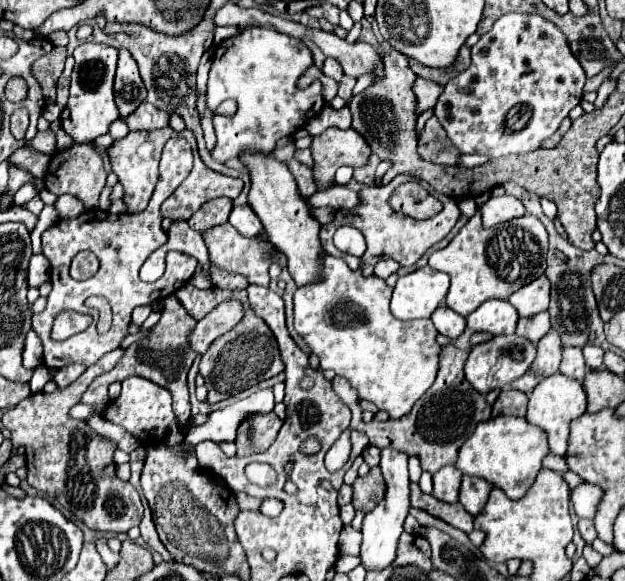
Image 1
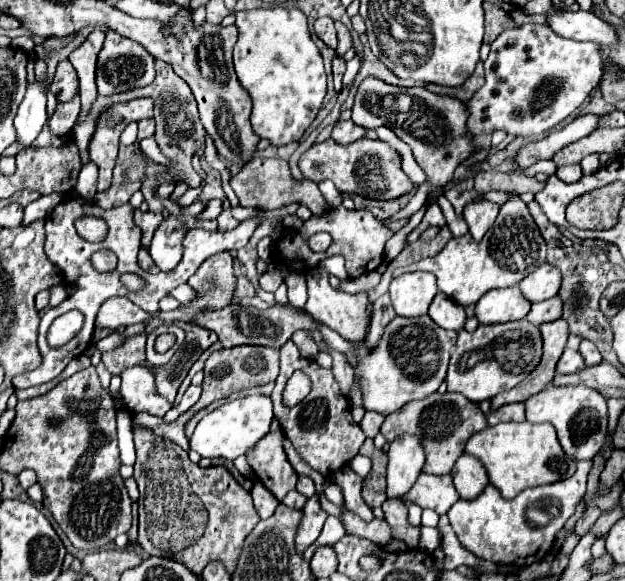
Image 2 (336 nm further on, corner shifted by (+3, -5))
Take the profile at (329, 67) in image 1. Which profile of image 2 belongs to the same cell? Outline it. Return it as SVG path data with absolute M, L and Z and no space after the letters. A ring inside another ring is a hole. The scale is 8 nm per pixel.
M336 56L334 62L332 62L332 74L334 74L334 86L336 90L340 90L342 86L342 74L346 70L346 60L342 56Z

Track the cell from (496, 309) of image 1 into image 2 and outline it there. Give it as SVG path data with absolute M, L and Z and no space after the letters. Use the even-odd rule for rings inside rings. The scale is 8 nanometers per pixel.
M518 286L496 288L476 302L476 318L480 324L522 320L530 312L530 306L532 304L524 294L520 294Z

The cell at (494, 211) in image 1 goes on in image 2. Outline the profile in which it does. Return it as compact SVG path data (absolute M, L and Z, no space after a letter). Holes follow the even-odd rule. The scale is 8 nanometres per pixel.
M474 200L474 202L466 204L466 208L464 208L464 220L468 222L474 240L482 240L482 236L486 234L486 230L496 220L498 208L500 206L494 204L494 202L490 202L490 200Z

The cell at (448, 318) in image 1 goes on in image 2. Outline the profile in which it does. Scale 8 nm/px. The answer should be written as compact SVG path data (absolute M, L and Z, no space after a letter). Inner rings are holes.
M438 292L430 304L428 316L446 330L462 330L464 322L466 322L466 312L460 304L456 304L454 300L450 300L448 296L444 296L442 292Z

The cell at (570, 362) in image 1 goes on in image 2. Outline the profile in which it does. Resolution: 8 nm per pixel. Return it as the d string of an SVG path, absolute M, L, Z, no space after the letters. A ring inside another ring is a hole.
M566 348L562 358L560 358L560 362L558 362L556 372L558 374L574 374L574 372L580 372L584 366L586 364L584 364L584 358L580 356L580 352Z

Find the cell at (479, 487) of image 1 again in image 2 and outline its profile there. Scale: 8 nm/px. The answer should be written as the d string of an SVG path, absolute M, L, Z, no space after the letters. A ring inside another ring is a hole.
M462 454L460 460L456 460L452 478L460 498L464 500L474 500L488 486L488 474L484 464L470 454Z

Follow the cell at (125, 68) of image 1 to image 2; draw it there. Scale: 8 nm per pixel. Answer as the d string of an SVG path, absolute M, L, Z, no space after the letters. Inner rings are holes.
M112 28L106 30L106 40L104 46L98 54L98 64L96 64L96 86L98 86L98 94L108 96L114 90L132 90L132 88L140 88L146 86L150 82L154 82L156 70L154 70L154 58L146 52L144 46L136 44L130 38L120 36L118 32L112 32Z

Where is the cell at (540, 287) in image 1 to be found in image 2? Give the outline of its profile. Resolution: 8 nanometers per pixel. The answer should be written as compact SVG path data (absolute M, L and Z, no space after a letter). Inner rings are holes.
M544 262L538 270L528 274L520 282L520 290L524 292L524 296L530 302L542 302L542 300L548 300L548 298L556 296L558 290L560 290L560 284L562 284L560 270L556 270L548 262Z

